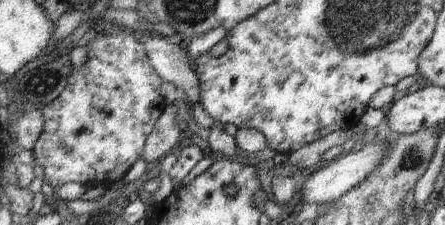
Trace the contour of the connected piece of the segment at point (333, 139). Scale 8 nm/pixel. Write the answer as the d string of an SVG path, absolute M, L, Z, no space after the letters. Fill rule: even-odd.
M353 129L333 132L289 154L288 163L297 169L310 170L313 165L322 160L322 156L327 150L345 144L348 140L352 140L352 136Z

